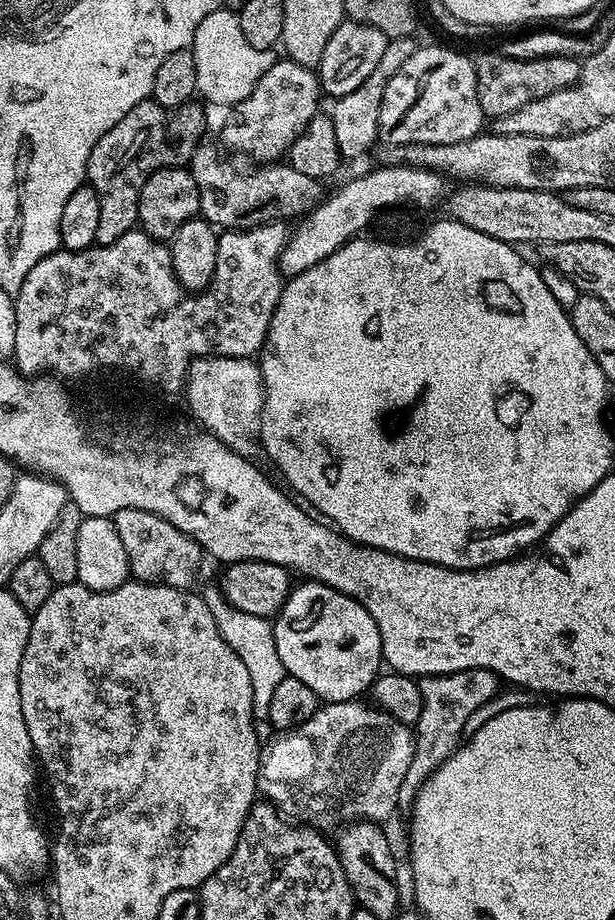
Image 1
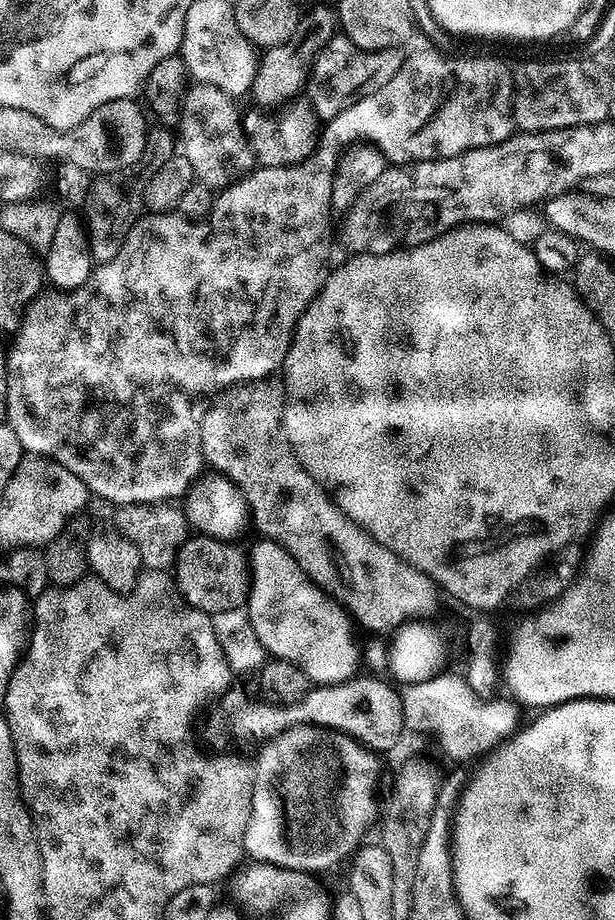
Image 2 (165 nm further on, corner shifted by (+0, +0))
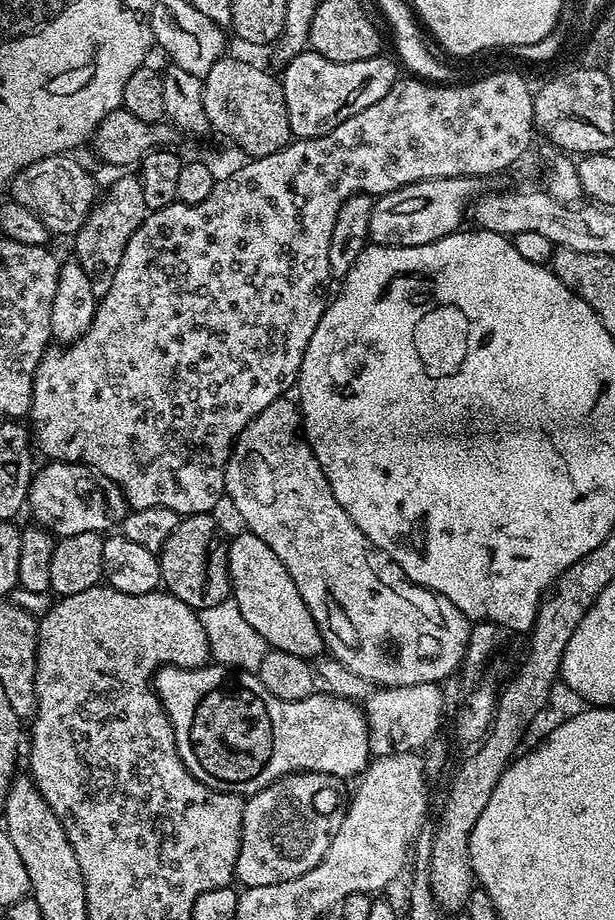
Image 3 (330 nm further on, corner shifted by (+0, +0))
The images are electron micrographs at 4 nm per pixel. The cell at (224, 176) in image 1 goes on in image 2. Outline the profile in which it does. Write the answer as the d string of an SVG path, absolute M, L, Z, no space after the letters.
M196 84L184 93L184 105L180 107L178 125L178 144L186 162L190 162L193 177L204 187L211 190L223 190L243 179L254 167L254 157L249 133L244 133L244 124L240 121L240 112L236 109L237 101L225 92L208 84Z

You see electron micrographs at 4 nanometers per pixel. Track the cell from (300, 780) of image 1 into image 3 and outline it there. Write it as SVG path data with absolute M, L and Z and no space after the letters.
M289 772L262 791L247 797L244 800L244 825L240 831L240 853L236 859L235 879L241 880L244 888L270 886L280 880L298 878L318 866L332 845L334 820L332 824L331 818L320 812L316 805L316 795L325 792L328 796L336 796L340 792L340 784L337 777L327 776L325 772Z

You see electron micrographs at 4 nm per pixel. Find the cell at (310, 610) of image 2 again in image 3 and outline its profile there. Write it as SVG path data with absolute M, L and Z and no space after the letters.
M247 530L241 533L236 541L228 544L228 572L232 575L231 595L238 610L272 648L305 658L319 657L326 648L324 637L316 625L312 611L298 592L294 578L286 570L278 554L274 554L274 550L266 546L266 542L262 542L262 538Z

